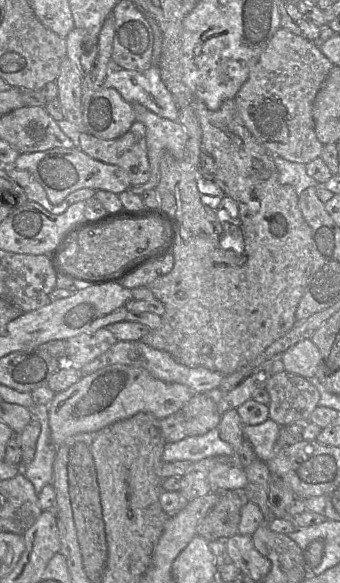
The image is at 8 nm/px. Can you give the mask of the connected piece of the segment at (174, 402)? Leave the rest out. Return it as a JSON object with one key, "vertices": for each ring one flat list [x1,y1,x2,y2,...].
{"vertices":[[125,364,106,366,82,376,68,389,56,393,48,405,50,436,58,447,79,433,95,432,139,412,150,413,162,420,178,411,194,392,179,383,169,383,152,376,145,368]]}

